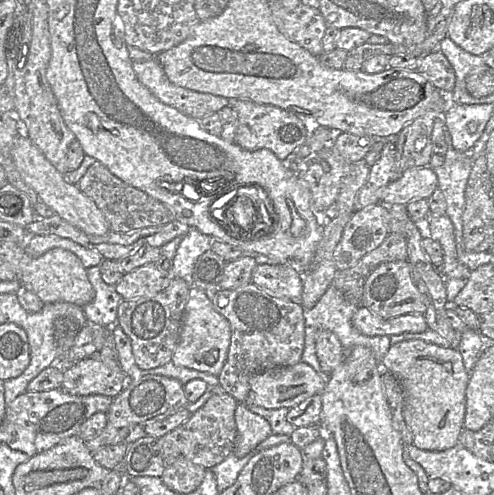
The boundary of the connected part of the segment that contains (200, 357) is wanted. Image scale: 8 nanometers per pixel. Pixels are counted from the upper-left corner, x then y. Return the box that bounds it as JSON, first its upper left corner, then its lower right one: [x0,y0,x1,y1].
[172,287,231,376]

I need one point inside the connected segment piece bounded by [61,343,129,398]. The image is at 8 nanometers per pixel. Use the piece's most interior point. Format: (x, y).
(97, 375)

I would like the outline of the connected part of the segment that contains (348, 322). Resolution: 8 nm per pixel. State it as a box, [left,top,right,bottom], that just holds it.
[302,285,391,373]

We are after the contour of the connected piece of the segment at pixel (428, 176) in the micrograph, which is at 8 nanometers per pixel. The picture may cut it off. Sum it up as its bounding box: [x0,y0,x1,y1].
[380,166,436,207]

